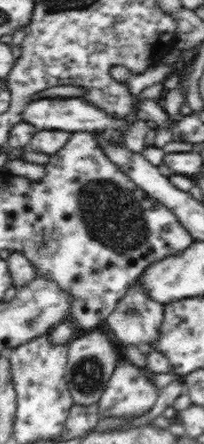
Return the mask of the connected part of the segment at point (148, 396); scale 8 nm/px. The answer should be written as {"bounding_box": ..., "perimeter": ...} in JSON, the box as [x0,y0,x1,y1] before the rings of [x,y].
{"bounding_box":[98,360,159,418],"perimeter":[[[118,360],[98,400],[100,418],[143,416],[155,406],[159,389],[141,369],[132,362]]]}

